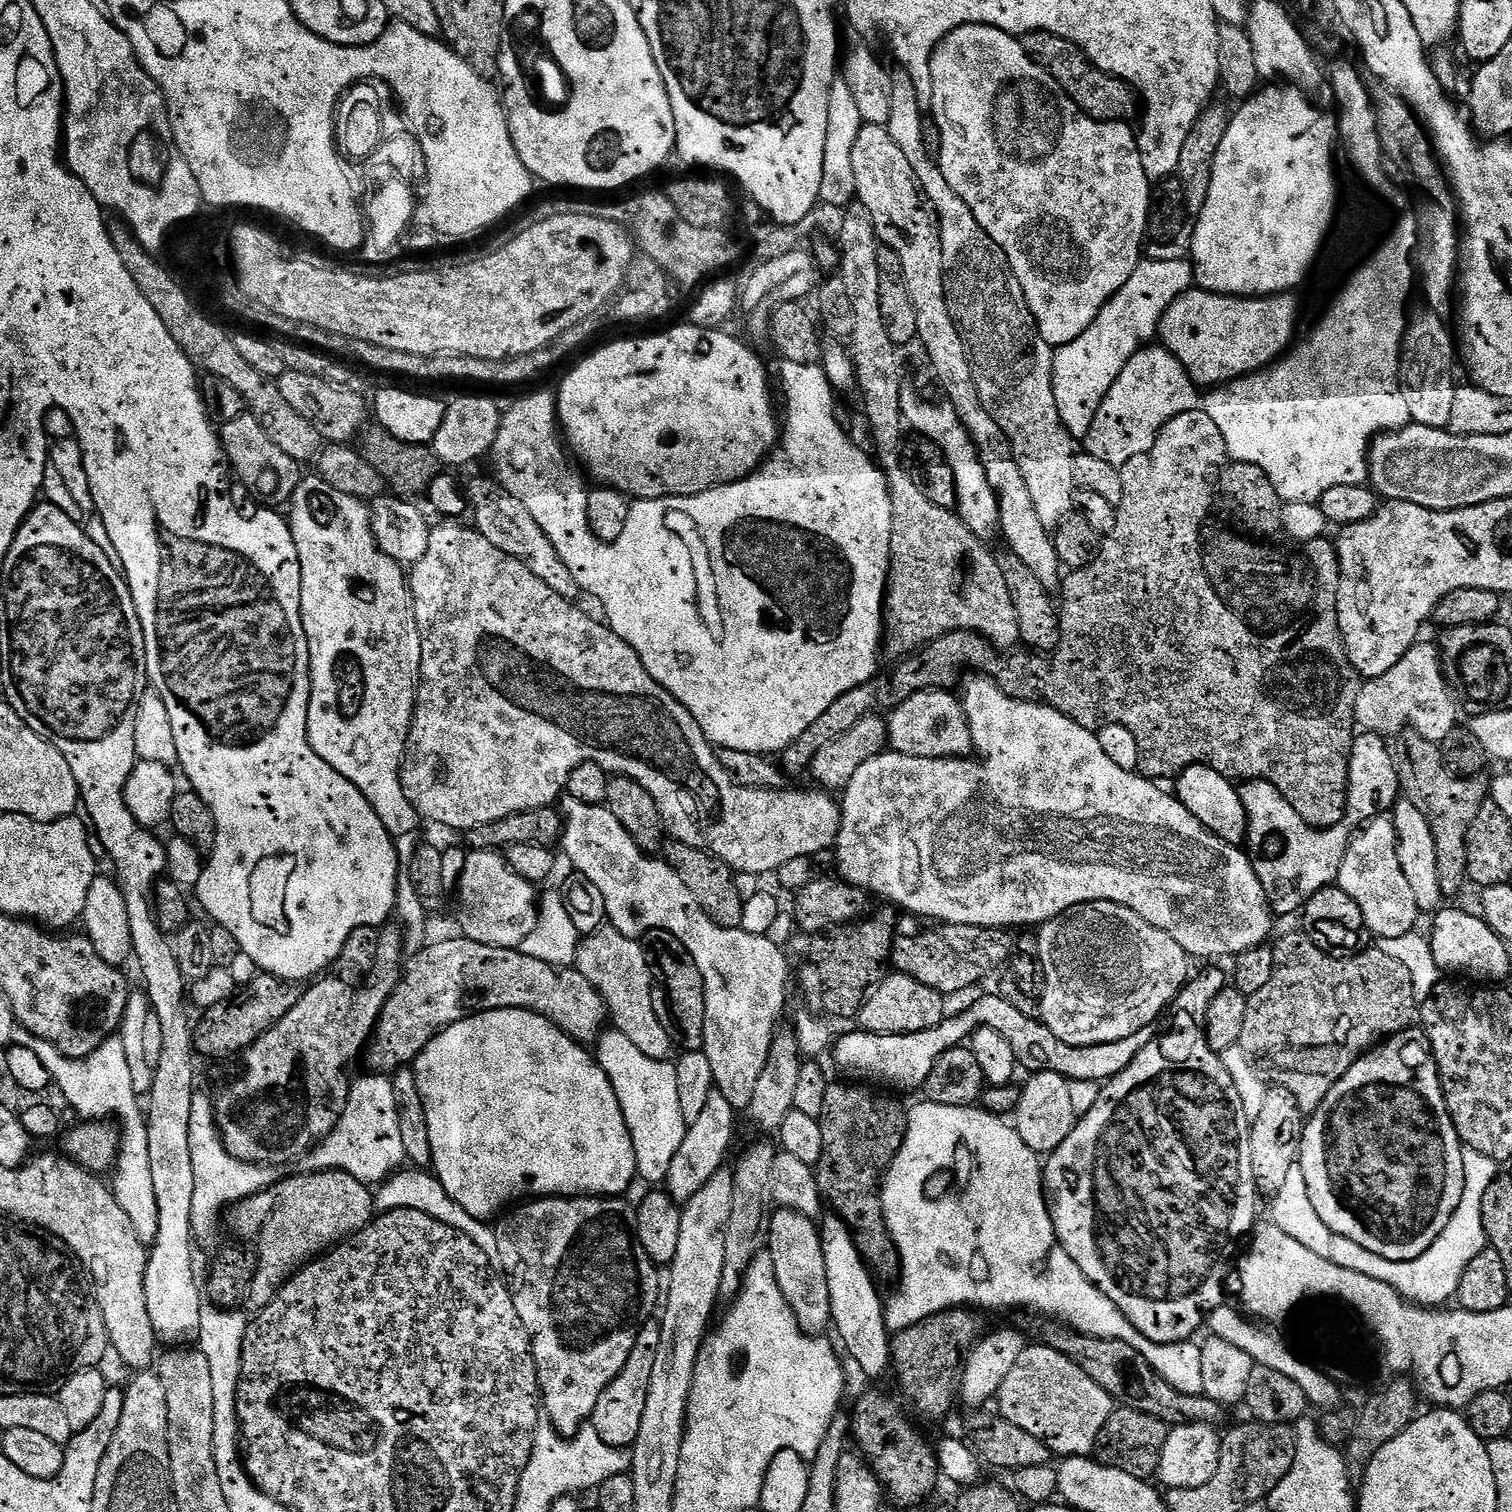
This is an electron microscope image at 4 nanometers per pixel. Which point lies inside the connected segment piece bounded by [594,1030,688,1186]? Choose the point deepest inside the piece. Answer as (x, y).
(647, 1089)

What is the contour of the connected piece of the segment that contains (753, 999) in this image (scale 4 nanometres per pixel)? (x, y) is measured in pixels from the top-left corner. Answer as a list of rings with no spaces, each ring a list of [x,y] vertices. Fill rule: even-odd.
[[[561,799],[558,804],[558,812],[562,817],[562,831],[558,836],[559,847],[564,847],[564,856],[573,864],[575,871],[579,875],[585,876],[590,882],[594,882],[594,886],[598,886],[599,893],[602,894],[602,902],[606,904],[606,920],[611,927],[616,928],[622,934],[633,938],[643,937],[644,933],[649,932],[651,928],[658,930],[666,930],[670,934],[674,934],[674,938],[678,938],[678,942],[682,942],[682,946],[686,946],[686,950],[690,950],[690,958],[694,958],[694,962],[698,966],[698,970],[702,974],[702,982],[704,983],[704,1001],[706,1002],[706,1026],[704,1027],[704,1046],[702,1051],[706,1054],[706,1058],[710,1058],[710,1070],[712,1071],[712,1082],[715,1091],[722,1094],[722,1098],[726,1098],[726,1102],[732,1108],[737,1110],[747,1109],[750,1098],[754,1094],[754,1086],[758,1086],[758,1074],[762,1074],[762,1066],[766,1066],[766,1058],[770,1054],[770,1046],[772,1039],[776,1037],[780,1015],[784,1012],[784,1003],[788,1000],[788,960],[784,957],[784,952],[778,945],[772,941],[771,935],[759,936],[758,934],[746,934],[738,928],[723,928],[713,922],[706,913],[698,906],[698,902],[694,898],[694,894],[690,894],[690,890],[686,890],[686,886],[682,886],[682,878],[678,878],[678,874],[674,874],[674,870],[669,866],[663,858],[657,858],[655,855],[644,852],[634,842],[634,838],[630,838],[630,834],[620,822],[618,818],[614,818],[614,814],[604,804],[583,804],[577,800]]]

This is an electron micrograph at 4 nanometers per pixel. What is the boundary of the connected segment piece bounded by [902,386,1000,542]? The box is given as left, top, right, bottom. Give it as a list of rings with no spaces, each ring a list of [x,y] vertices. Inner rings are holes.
[[[905,386],[902,390],[902,414],[907,427],[911,431],[912,428],[916,431],[913,433],[919,434],[925,440],[932,440],[946,454],[956,475],[956,502],[959,519],[963,520],[968,529],[981,540],[991,541],[991,536],[1000,532],[1000,511],[996,505],[996,495],[986,482],[986,470],[982,470],[976,443],[972,441],[969,432],[964,429],[964,423],[960,421],[956,407],[946,402],[931,404],[928,400],[920,404],[919,394],[912,389],[912,386]]]

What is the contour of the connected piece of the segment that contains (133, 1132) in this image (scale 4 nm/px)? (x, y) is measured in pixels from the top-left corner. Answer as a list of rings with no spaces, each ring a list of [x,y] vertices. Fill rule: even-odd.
[[[23,1030],[15,1033],[14,1040],[17,1044],[27,1044],[30,1050],[34,1050],[34,1054],[38,1054],[42,1066],[50,1070],[53,1085],[57,1089],[60,1087],[65,1102],[80,1115],[80,1118],[88,1122],[104,1122],[112,1118],[108,1116],[117,1116],[120,1119],[120,1154],[114,1165],[116,1177],[110,1180],[110,1187],[122,1210],[126,1210],[130,1222],[134,1222],[134,1231],[139,1234],[141,1240],[152,1242],[156,1239],[159,1212],[151,1186],[146,1112],[134,1092],[125,1047],[122,1046],[119,1035],[109,1036],[106,1042],[102,1042],[102,1046],[98,1046],[98,1050],[94,1050],[94,1054],[90,1054],[84,1060],[72,1060],[69,1056],[62,1055],[50,1042],[37,1036],[29,1036]]]

